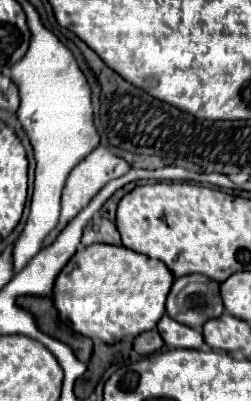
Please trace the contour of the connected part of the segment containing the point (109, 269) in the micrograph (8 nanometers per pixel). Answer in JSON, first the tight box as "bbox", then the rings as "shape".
{"bbox":[53,244,173,344],"shape":[[[91,244],[83,250],[77,250],[73,258],[65,264],[65,268],[57,274],[53,284],[53,304],[57,308],[59,320],[75,330],[77,334],[83,334],[87,338],[99,338],[105,344],[115,344],[123,336],[137,336],[145,330],[151,330],[157,326],[157,320],[165,312],[165,300],[169,294],[169,284],[173,284],[173,276],[161,260],[153,260],[145,254],[133,252],[125,246],[111,246],[111,244]]]}

